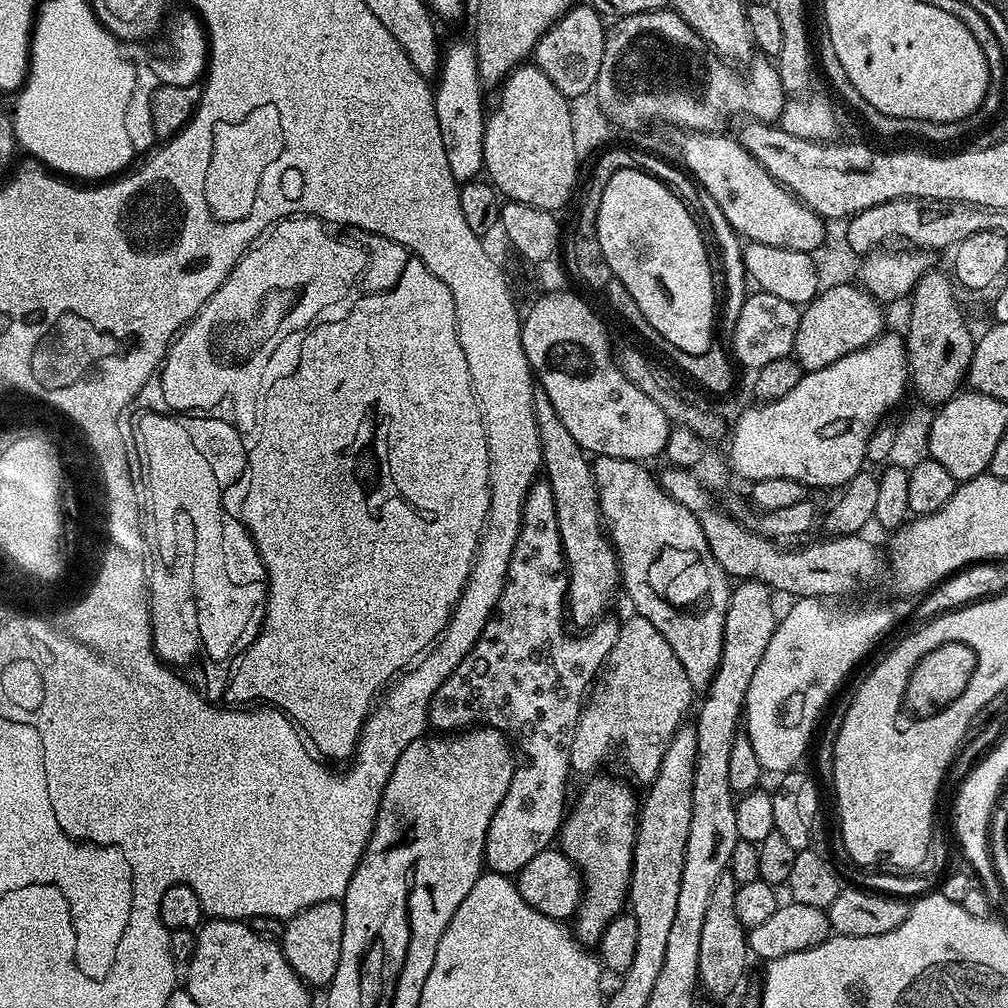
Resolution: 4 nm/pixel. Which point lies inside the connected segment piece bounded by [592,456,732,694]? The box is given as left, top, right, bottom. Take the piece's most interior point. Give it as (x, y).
(672, 578)

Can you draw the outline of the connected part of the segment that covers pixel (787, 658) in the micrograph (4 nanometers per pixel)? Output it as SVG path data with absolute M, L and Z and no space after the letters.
M802 596L791 603L788 613L785 616L783 613L776 621L774 634L770 634L770 642L766 645L766 654L762 654L762 662L758 662L754 678L750 678L750 690L744 703L746 735L750 738L750 746L754 746L754 754L758 754L758 762L768 774L790 772L799 765L796 763L803 758L808 743L809 748L813 743L817 731L816 719L824 707L829 707L828 699L835 694L836 687L892 628L892 612L888 608L860 608L857 612L843 612L840 608L831 608L828 605L831 603L815 596Z

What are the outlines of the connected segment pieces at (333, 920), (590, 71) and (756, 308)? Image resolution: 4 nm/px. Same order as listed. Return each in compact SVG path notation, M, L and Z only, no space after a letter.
M341 901L318 902L297 916L288 917L284 924L282 947L286 962L304 979L305 984L327 986L338 970L342 954L342 930L344 929L344 905Z
M580 2L558 22L554 22L536 43L534 63L540 68L560 93L569 98L584 96L596 87L598 70L604 61L605 17L591 3Z
M756 290L745 295L744 305L738 314L738 322L730 334L732 340L731 355L735 363L749 370L755 370L774 362L774 358L792 356L794 334L798 334L798 322L801 309L795 304L785 302L774 294Z

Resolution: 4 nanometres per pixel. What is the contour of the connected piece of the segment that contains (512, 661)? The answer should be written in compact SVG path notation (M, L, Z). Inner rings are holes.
M537 482L526 494L518 542L510 558L508 580L496 603L496 611L486 622L470 654L466 654L466 658L458 662L454 674L442 682L428 707L428 722L433 729L464 730L469 726L497 728L508 737L518 753L520 761L512 775L510 790L506 790L506 798L502 798L490 822L484 847L485 865L504 876L515 877L522 866L534 858L534 854L544 851L557 839L566 819L564 799L568 796L568 776L572 772L572 739L580 721L580 710L614 642L618 642L621 626L619 619L599 620L583 634L576 634L580 636L571 636L564 629L567 595L568 573L564 563L564 547L560 544L554 494L548 483Z

